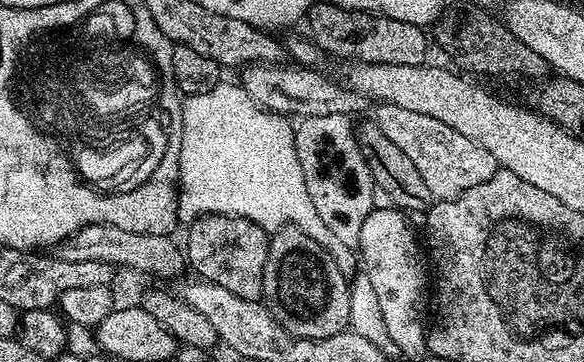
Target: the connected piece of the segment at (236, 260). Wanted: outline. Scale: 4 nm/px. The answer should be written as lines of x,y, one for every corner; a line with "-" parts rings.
205,214
186,227
185,258
198,277
221,288
229,288
245,300
263,297
263,273
267,259
268,231
248,218
233,218
229,214

